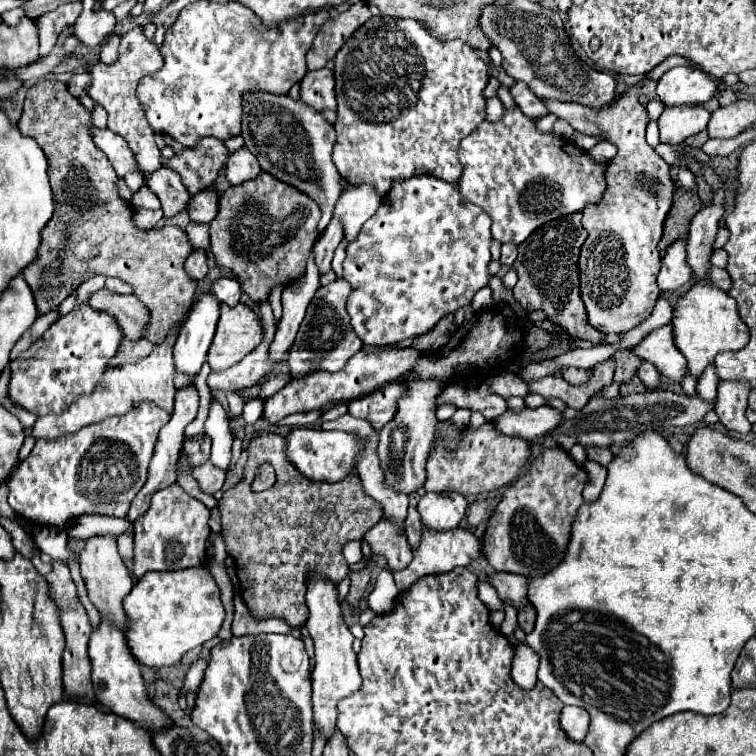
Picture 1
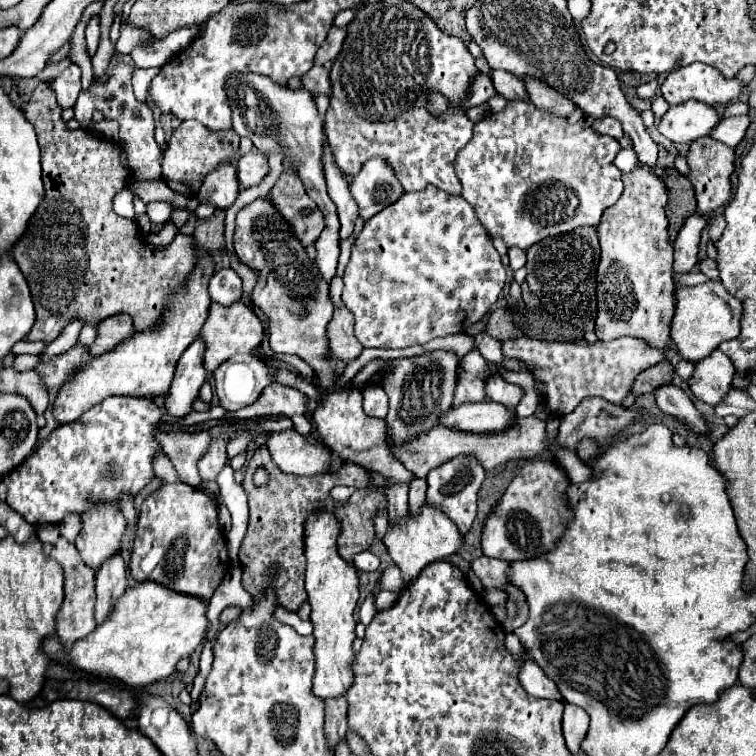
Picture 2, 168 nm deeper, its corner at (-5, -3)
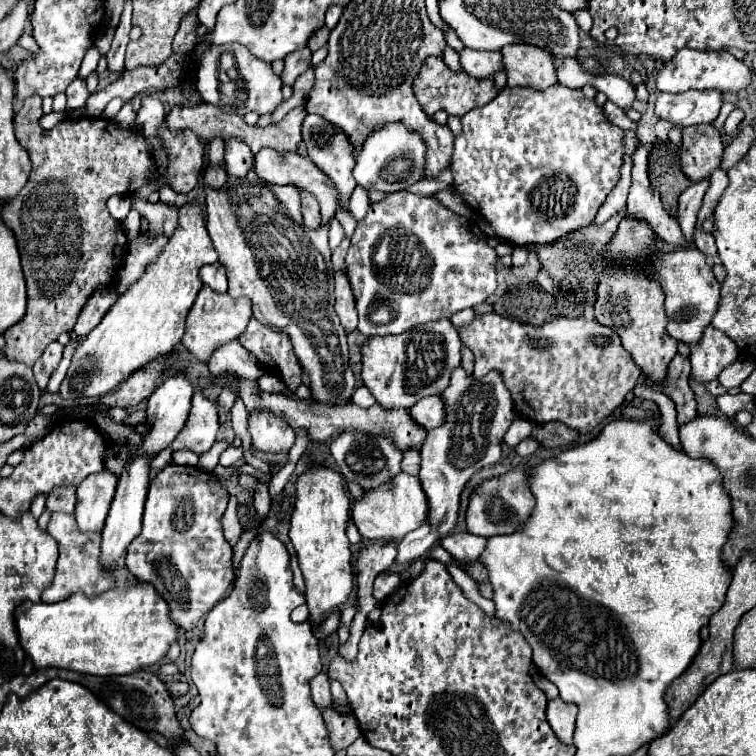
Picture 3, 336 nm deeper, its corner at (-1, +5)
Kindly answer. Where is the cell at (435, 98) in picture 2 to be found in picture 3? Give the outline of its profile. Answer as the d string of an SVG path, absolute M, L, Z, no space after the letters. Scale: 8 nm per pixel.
M427 58L427 62L423 62L419 74L415 76L413 82L413 94L417 96L421 108L425 110L427 116L433 116L437 110L445 110L449 116L465 116L469 110L483 106L487 102L491 102L499 90L495 88L495 82L491 78L471 78L467 72L453 72L443 58Z

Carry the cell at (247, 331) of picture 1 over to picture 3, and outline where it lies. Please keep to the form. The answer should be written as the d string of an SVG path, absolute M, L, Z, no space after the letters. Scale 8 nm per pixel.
M203 286L197 294L197 300L187 316L187 328L183 334L183 346L201 362L207 362L217 346L223 346L243 334L251 320L251 300L249 298L231 298L229 294L219 294L209 286Z

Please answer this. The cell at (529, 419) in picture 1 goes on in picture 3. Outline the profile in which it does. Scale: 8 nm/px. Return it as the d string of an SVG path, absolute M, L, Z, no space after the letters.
M439 396L421 398L415 406L409 408L409 414L415 424L423 426L425 430L433 430L441 426L445 420L445 404Z

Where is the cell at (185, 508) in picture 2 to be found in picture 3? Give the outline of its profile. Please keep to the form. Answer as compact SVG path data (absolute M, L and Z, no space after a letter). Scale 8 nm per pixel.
M171 464L151 480L145 502L145 514L143 514L143 530L127 546L127 558L125 558L127 570L139 582L153 584L159 596L167 602L171 620L179 626L181 632L193 630L197 622L209 614L211 606L215 606L225 596L225 592L235 580L233 548L225 540L221 528L221 518L227 510L227 502L229 502L229 492L215 474L203 472L199 468Z

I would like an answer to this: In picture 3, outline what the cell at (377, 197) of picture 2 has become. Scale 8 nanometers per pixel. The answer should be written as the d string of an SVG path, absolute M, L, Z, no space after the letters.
M391 122L375 130L375 134L367 138L363 150L357 154L357 166L353 170L353 176L357 184L361 184L367 190L381 190L381 192L405 190L407 186L421 180L423 166L427 162L425 152L427 152L427 142L423 142L421 134L407 130L401 122Z

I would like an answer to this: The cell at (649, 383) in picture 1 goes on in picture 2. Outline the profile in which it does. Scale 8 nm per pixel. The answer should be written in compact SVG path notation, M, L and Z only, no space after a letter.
M659 386L659 390L655 390L655 400L657 406L661 408L661 412L675 416L679 422L683 422L687 428L691 428L691 432L695 434L703 434L707 428L707 422L703 420L703 416L695 410L691 398L677 386Z

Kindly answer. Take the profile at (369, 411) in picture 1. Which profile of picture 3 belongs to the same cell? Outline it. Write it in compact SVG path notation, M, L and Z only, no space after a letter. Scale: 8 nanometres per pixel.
M359 386L359 388L355 390L355 394L353 394L351 400L353 400L353 404L357 404L357 406L361 406L361 408L369 408L369 406L375 404L373 394L371 394L365 386Z

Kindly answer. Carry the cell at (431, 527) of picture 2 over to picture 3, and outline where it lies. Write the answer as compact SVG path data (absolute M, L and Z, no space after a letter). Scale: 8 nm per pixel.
M405 472L391 478L391 482L377 486L375 490L367 490L363 498L355 500L351 506L351 518L363 538L369 540L397 540L419 528L427 518L427 496L423 494L421 482L417 476L409 476Z

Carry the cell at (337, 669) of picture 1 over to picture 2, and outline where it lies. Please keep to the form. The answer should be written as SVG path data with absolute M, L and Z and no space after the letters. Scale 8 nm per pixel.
M319 512L311 514L305 524L305 590L309 594L311 604L311 622L315 636L315 678L313 678L313 694L321 700L341 698L355 682L353 674L353 640L355 636L355 606L359 600L359 580L355 566L349 566L337 552L337 534L339 522L333 514Z

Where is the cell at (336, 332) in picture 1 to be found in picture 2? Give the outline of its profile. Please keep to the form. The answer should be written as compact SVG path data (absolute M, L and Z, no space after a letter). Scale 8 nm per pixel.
M335 276L329 286L329 294L335 306L335 312L331 316L331 322L327 324L327 340L329 340L331 360L347 366L361 354L363 346L353 334L353 314L343 306L341 290L343 290L343 280Z

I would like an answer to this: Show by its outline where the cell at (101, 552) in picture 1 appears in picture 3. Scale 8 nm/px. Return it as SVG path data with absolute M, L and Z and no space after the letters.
M101 470L101 474L91 474L77 486L75 518L79 530L83 532L103 530L115 488L117 488L117 476L111 470Z

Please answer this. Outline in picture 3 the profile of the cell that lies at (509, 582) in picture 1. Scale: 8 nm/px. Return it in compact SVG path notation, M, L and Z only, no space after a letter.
M451 532L447 538L443 538L441 546L461 564L475 562L481 552L485 550L487 540L483 536L475 536L469 532Z

